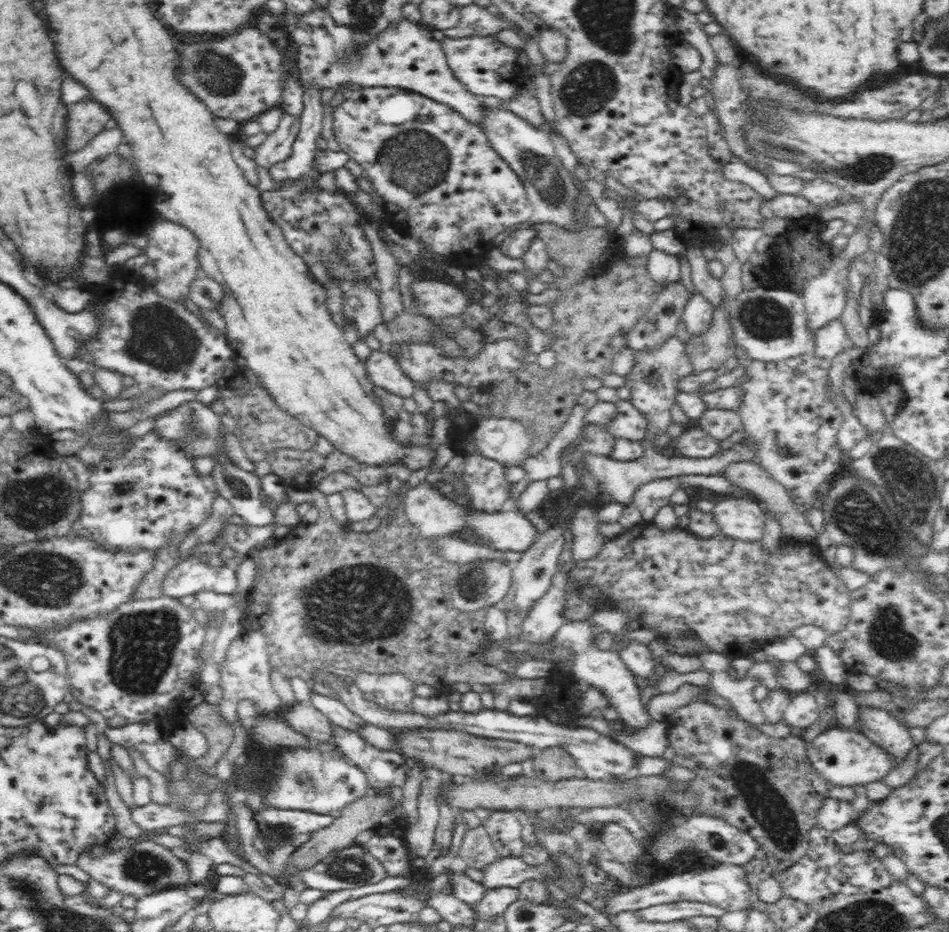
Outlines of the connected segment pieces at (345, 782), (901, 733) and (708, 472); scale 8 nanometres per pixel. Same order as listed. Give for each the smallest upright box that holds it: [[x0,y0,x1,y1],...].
[[264,740,372,815],[858,707,915,764],[588,436,758,507]]

